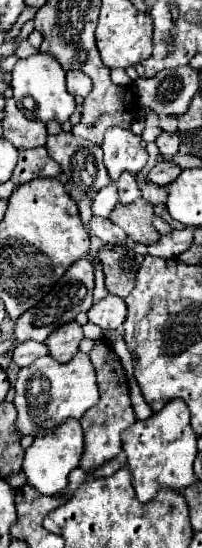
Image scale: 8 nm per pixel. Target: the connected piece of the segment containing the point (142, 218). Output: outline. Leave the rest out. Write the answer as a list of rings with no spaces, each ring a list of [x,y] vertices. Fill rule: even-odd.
[[[138,198],[130,204],[116,204],[108,218],[116,226],[120,226],[132,242],[144,242],[148,246],[158,242],[160,238],[160,234],[152,226],[152,216],[152,204],[148,204],[144,198]]]

